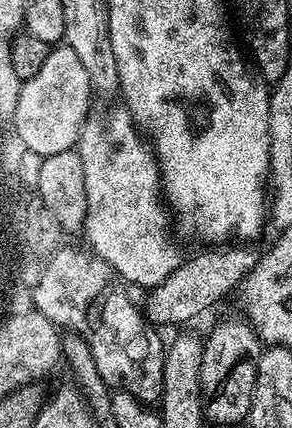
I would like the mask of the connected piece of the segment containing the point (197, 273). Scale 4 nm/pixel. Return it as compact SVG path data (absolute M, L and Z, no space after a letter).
M222 246L220 250L202 252L190 260L185 259L169 278L149 291L148 302L144 304L145 317L160 328L194 319L231 289L233 291L258 264L263 251L252 247L256 246Z

